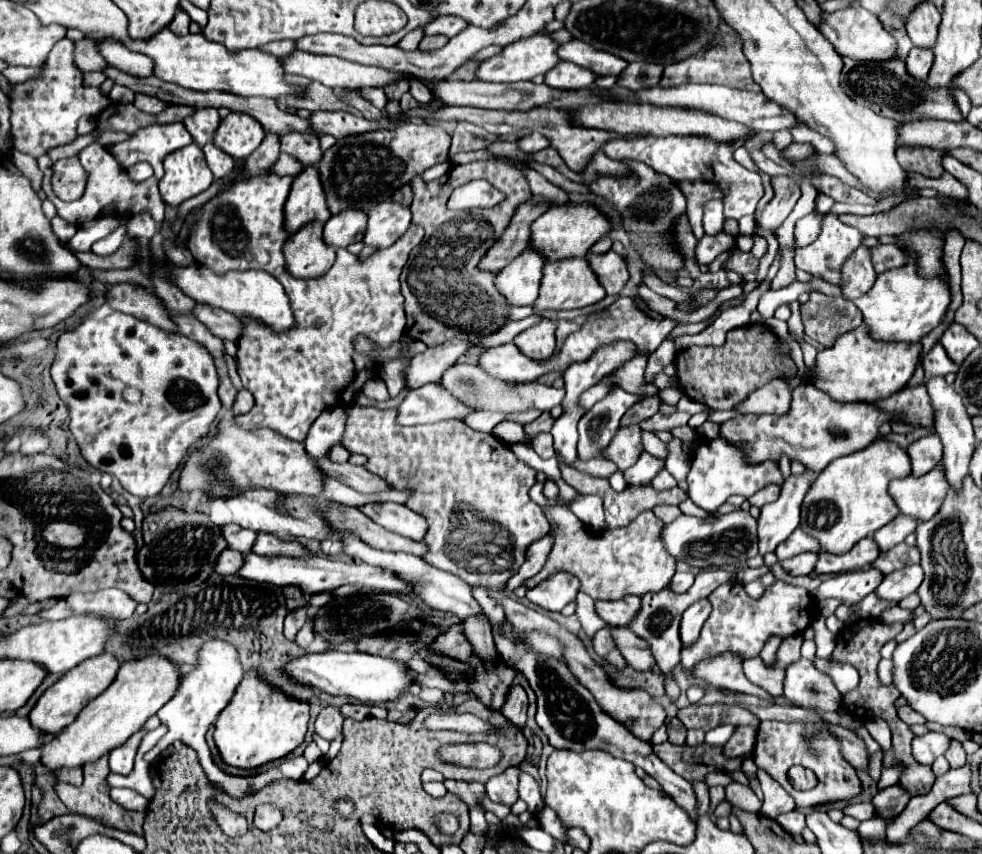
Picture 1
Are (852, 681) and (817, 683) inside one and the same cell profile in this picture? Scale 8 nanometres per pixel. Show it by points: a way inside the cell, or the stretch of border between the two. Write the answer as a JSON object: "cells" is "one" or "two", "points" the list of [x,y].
{"cells":"two","points":[[815,660],[815,670],[827,674],[827,677],[834,681],[836,688],[840,691],[840,694],[842,696]]}

